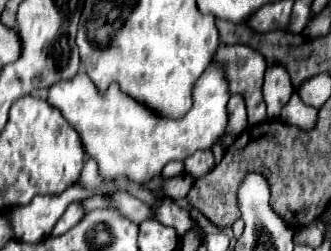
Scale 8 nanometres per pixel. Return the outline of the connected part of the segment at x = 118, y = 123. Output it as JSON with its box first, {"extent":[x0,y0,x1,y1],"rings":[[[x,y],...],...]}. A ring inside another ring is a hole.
{"extent":[47,69,229,183],"rings":[[[205,69],[193,87],[193,105],[181,119],[161,119],[153,111],[135,103],[131,97],[119,91],[119,85],[111,85],[105,95],[97,93],[97,87],[81,71],[69,81],[59,81],[49,87],[47,103],[61,111],[69,125],[77,131],[85,155],[95,159],[99,175],[103,179],[127,177],[135,183],[147,183],[163,171],[169,161],[183,161],[199,149],[209,149],[225,131],[227,125],[227,101],[229,91],[221,73]]]}

